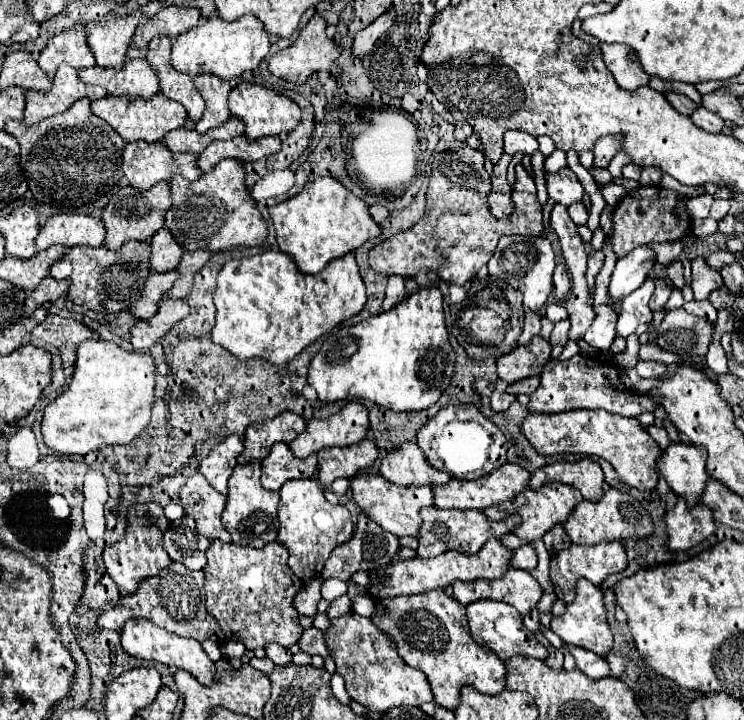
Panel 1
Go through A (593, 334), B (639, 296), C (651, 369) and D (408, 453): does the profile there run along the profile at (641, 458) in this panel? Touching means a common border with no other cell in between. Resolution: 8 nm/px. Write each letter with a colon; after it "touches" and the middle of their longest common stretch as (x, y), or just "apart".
A: apart
B: apart
C: apart
D: apart

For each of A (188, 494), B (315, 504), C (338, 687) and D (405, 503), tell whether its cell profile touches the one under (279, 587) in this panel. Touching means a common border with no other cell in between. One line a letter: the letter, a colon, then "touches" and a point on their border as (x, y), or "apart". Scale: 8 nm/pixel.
A: touches (221, 540)
B: touches (287, 561)
C: apart
D: apart

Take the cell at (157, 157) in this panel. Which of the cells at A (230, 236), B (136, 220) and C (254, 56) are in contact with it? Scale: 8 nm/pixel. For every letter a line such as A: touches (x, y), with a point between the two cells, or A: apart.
A: touches (185, 177)
B: touches (148, 188)
C: apart

